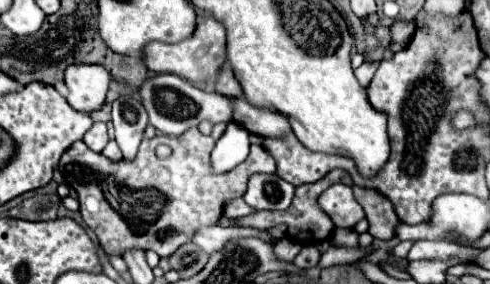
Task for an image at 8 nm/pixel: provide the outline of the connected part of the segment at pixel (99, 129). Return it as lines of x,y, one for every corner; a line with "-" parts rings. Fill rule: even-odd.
95,122
95,124
91,126
91,130
85,134
83,142
85,142
85,144
91,148
91,150
95,150
95,152
101,152
101,150
105,148
105,144
109,142
109,136
107,136
107,126
105,126
105,122

